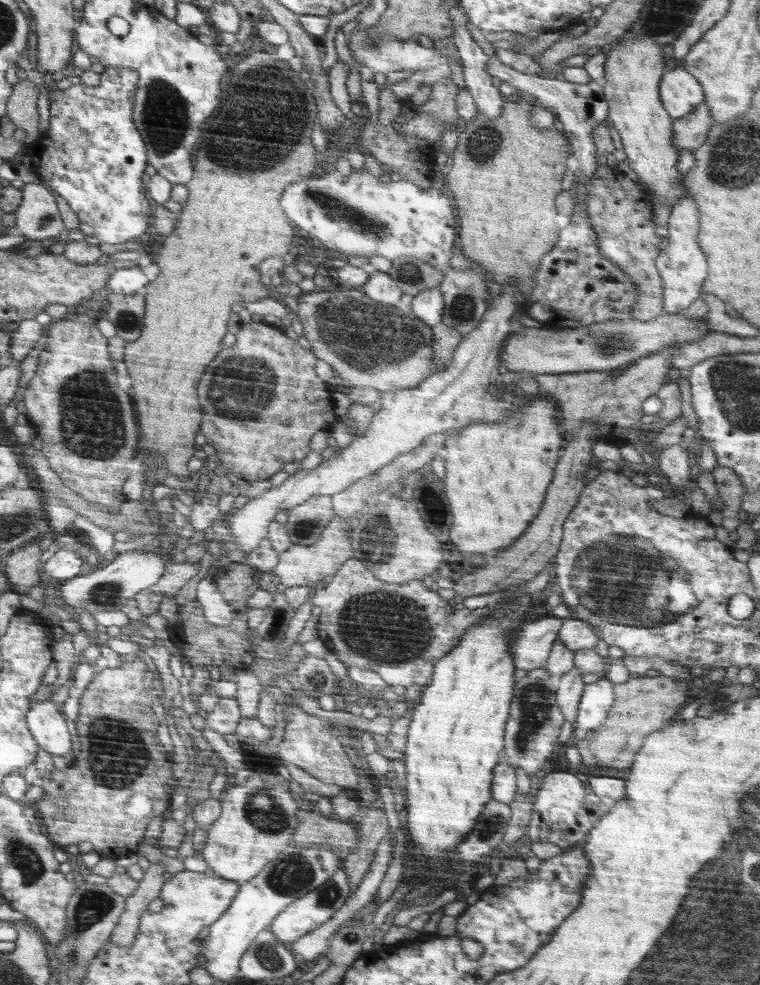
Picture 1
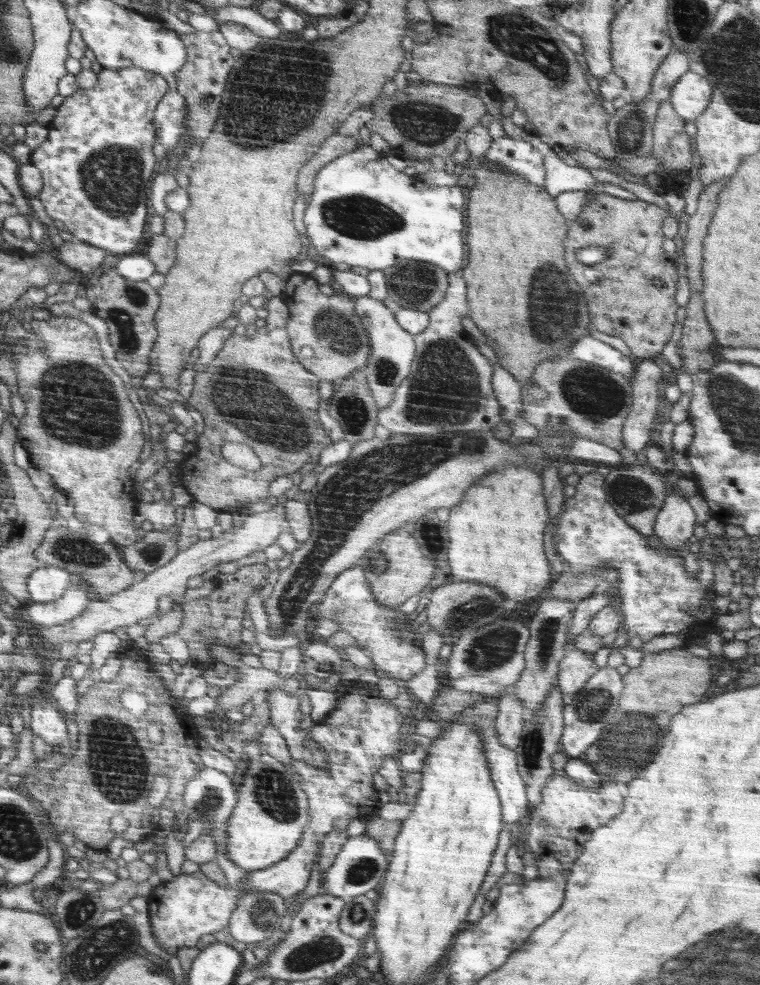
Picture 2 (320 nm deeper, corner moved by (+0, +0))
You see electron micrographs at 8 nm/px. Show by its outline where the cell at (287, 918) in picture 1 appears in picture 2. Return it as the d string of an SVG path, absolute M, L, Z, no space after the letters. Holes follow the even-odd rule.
M364 834L349 836L345 844L341 846L333 865L324 874L324 885L320 881L322 888L320 894L339 896L342 902L352 900L354 896L364 895L368 890L374 890L378 884L381 884L388 867L389 861L386 859L386 853L381 850L373 838Z

